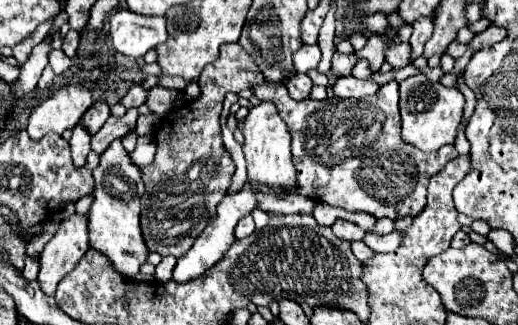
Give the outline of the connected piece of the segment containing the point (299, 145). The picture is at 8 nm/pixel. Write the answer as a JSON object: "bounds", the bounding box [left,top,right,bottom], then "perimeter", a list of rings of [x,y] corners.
{"bounds":[251,82,457,218],"perimeter":[[[389,82],[381,86],[381,90],[367,98],[367,100],[301,100],[295,102],[289,98],[285,84],[257,84],[251,92],[259,100],[273,100],[277,104],[279,116],[285,120],[287,130],[293,138],[291,154],[293,154],[293,166],[296,169],[297,188],[295,194],[303,194],[311,200],[319,200],[331,206],[339,206],[347,212],[367,212],[375,218],[405,218],[405,216],[417,216],[425,208],[425,196],[427,196],[427,184],[429,178],[453,158],[457,158],[455,146],[445,146],[439,152],[425,154],[417,150],[415,146],[403,142],[401,138],[401,126],[399,126],[399,92],[397,84]]]}

